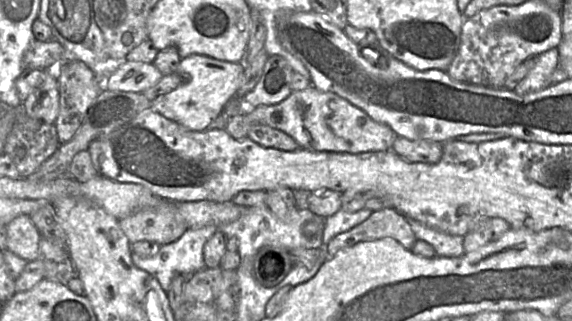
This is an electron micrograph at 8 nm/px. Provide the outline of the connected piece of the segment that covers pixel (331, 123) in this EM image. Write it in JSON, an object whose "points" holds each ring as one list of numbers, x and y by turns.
{"points":[[310,85,301,91,291,94,278,104,260,105,255,108,245,108,233,114,227,121,224,130,234,139,247,137,249,128,255,124,267,125,280,130,292,137,302,149,318,152,363,153,391,150,396,134,393,130,370,118,363,110,352,105,347,100,333,92,324,92]]}

